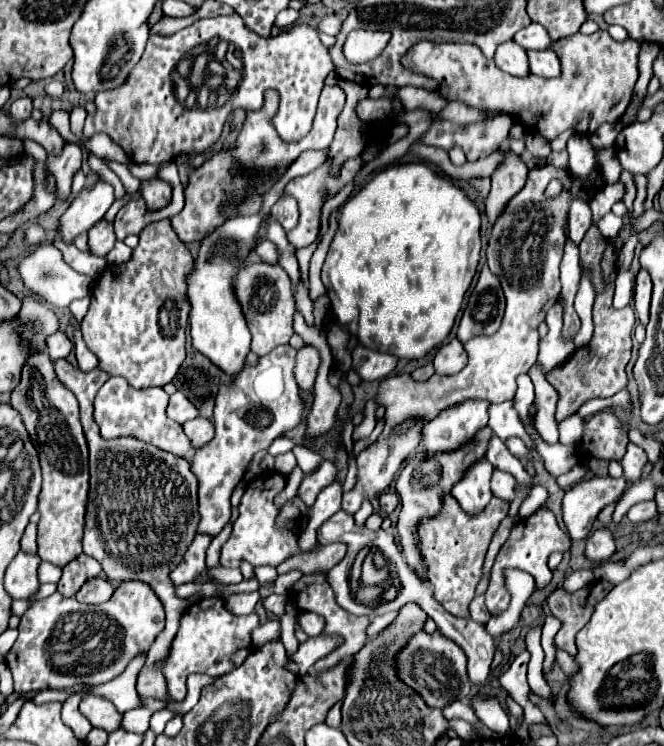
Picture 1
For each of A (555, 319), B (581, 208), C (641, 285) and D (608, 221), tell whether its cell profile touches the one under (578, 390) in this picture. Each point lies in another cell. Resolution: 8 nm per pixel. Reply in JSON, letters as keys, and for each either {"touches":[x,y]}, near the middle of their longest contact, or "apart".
{"A":{"touches":[569,357]},"B":{"touches":[584,234]},"C":{"touches":[635,313]},"D":{"touches":[601,233]}}

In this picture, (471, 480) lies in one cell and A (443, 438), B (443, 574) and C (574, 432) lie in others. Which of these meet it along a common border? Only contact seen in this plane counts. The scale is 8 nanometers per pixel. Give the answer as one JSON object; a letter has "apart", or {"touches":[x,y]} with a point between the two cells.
{"A":"apart","B":{"touches":[465,511]},"C":"apart"}

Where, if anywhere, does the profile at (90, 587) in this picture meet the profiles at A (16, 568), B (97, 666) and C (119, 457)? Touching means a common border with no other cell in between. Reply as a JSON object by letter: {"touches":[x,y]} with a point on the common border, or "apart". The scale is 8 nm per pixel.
{"A":"apart","B":{"touches":[95,604]},"C":{"touches":[108,579]}}

